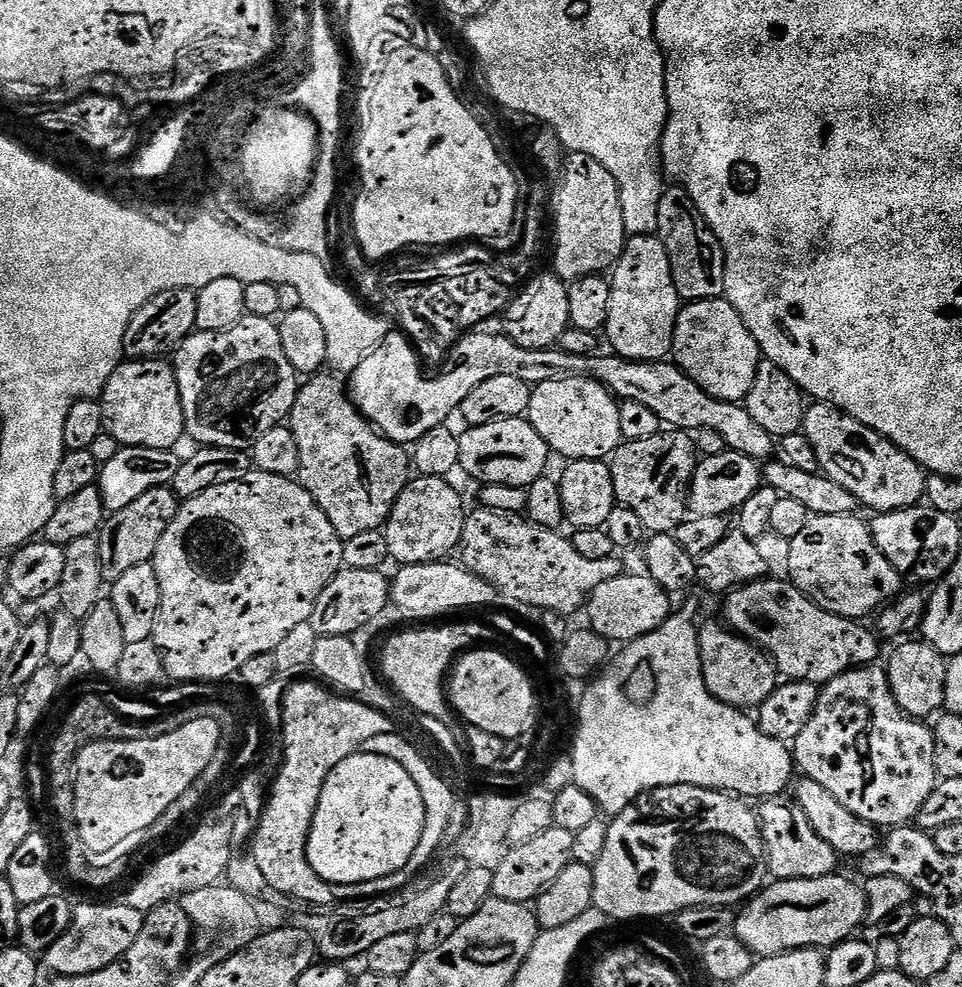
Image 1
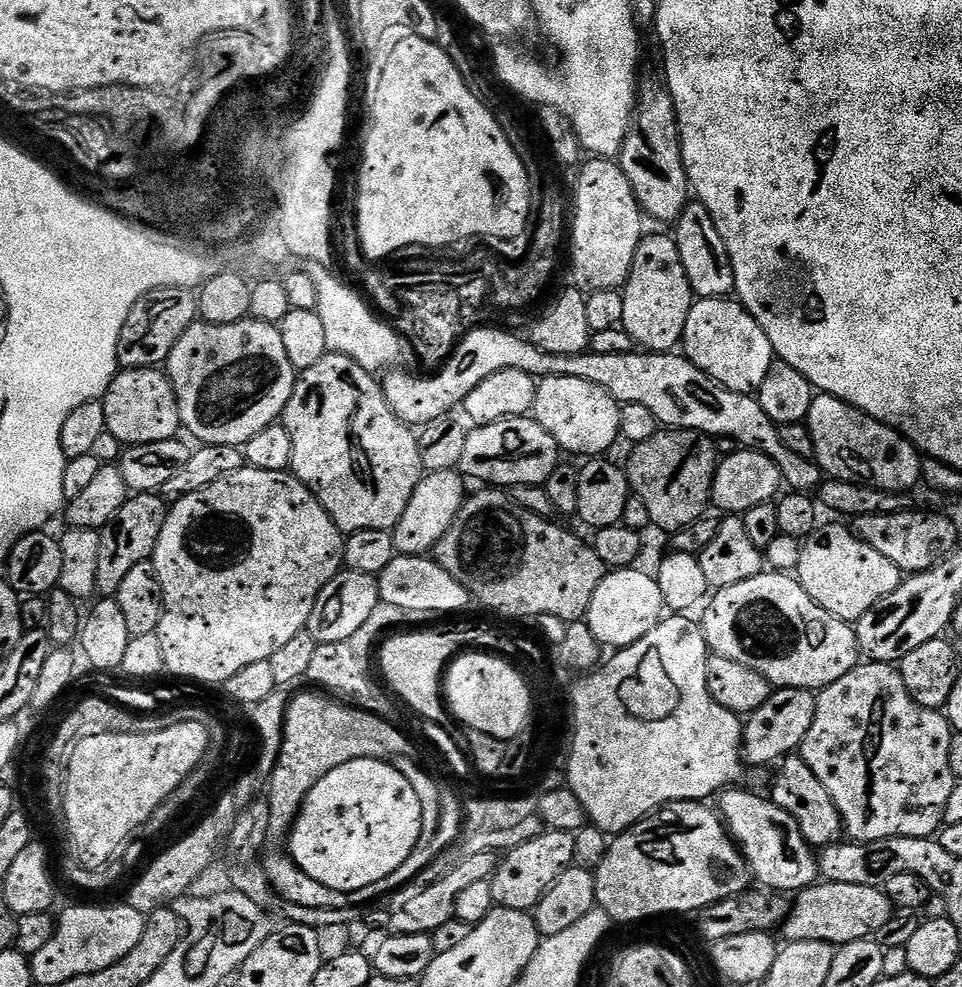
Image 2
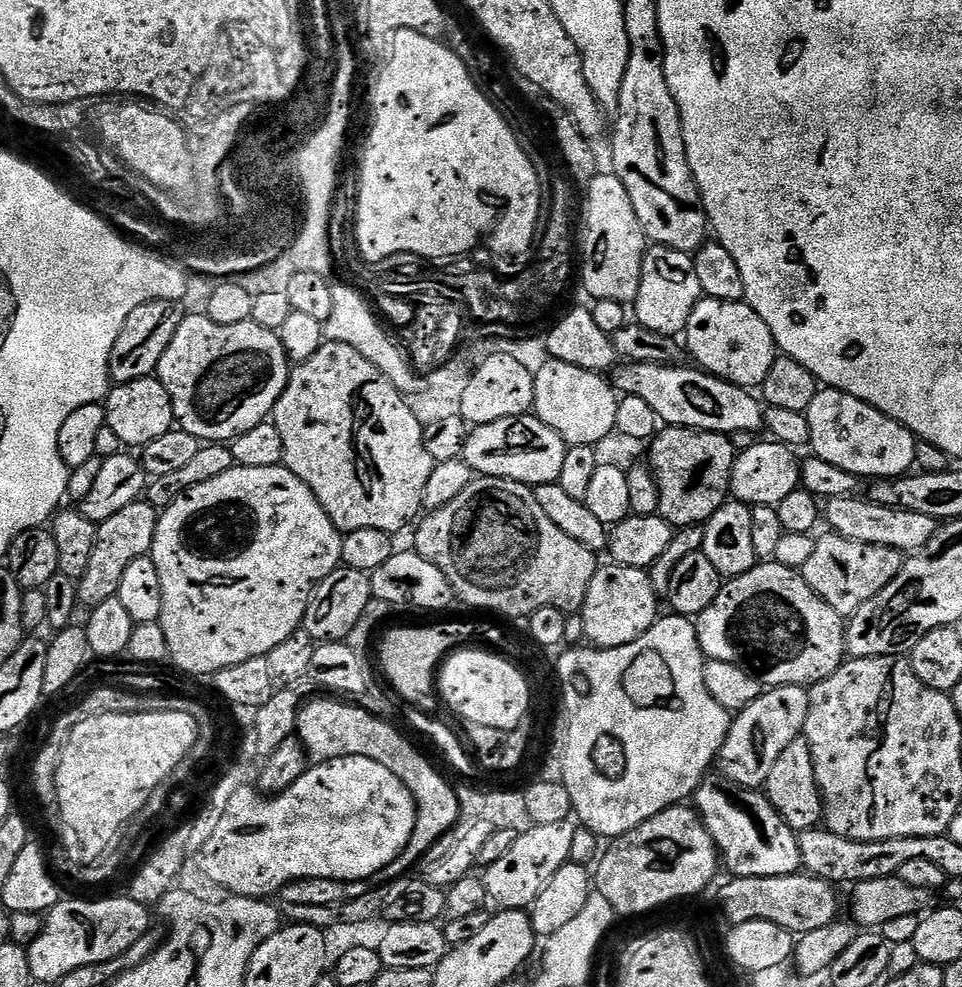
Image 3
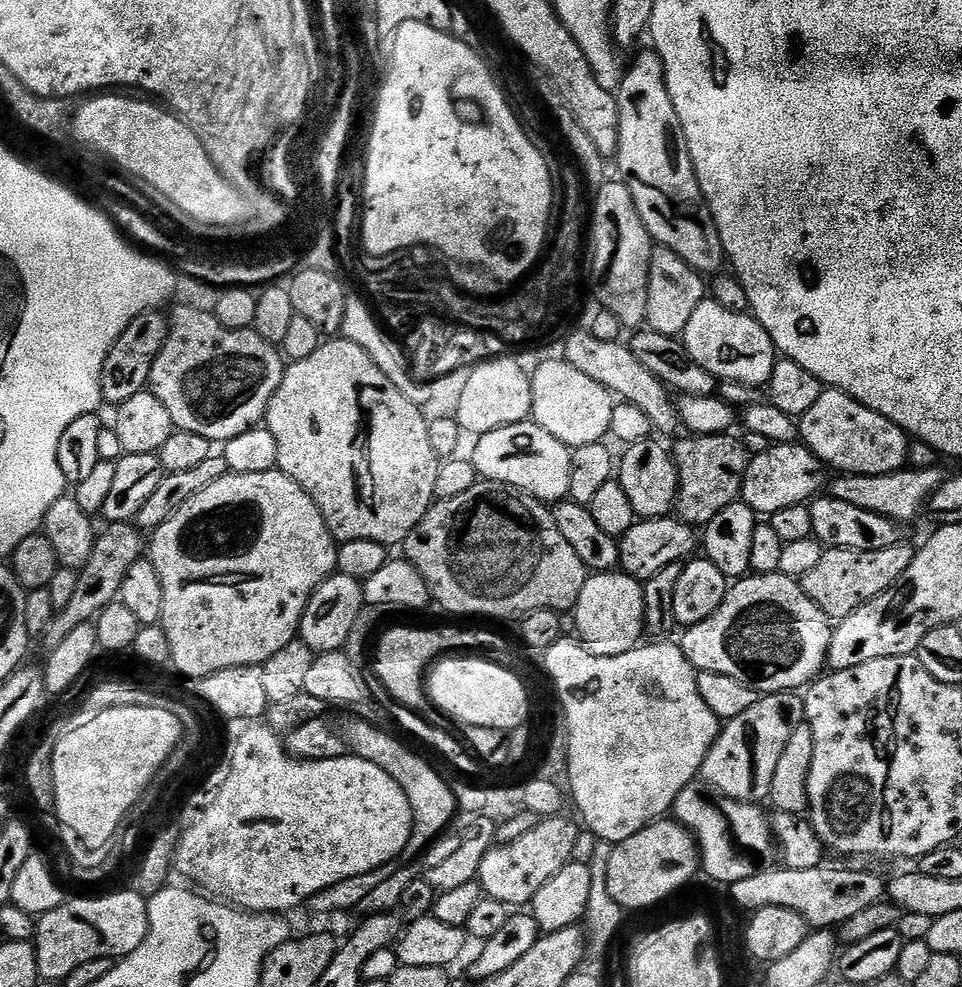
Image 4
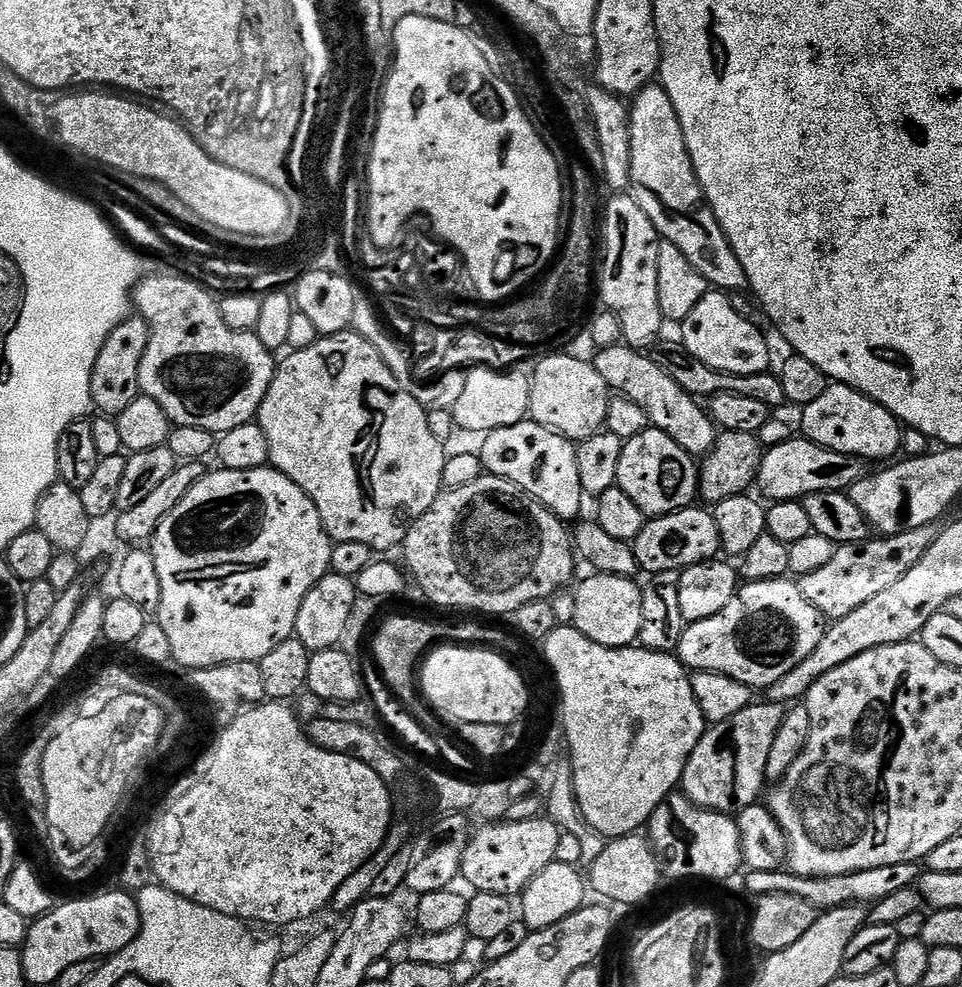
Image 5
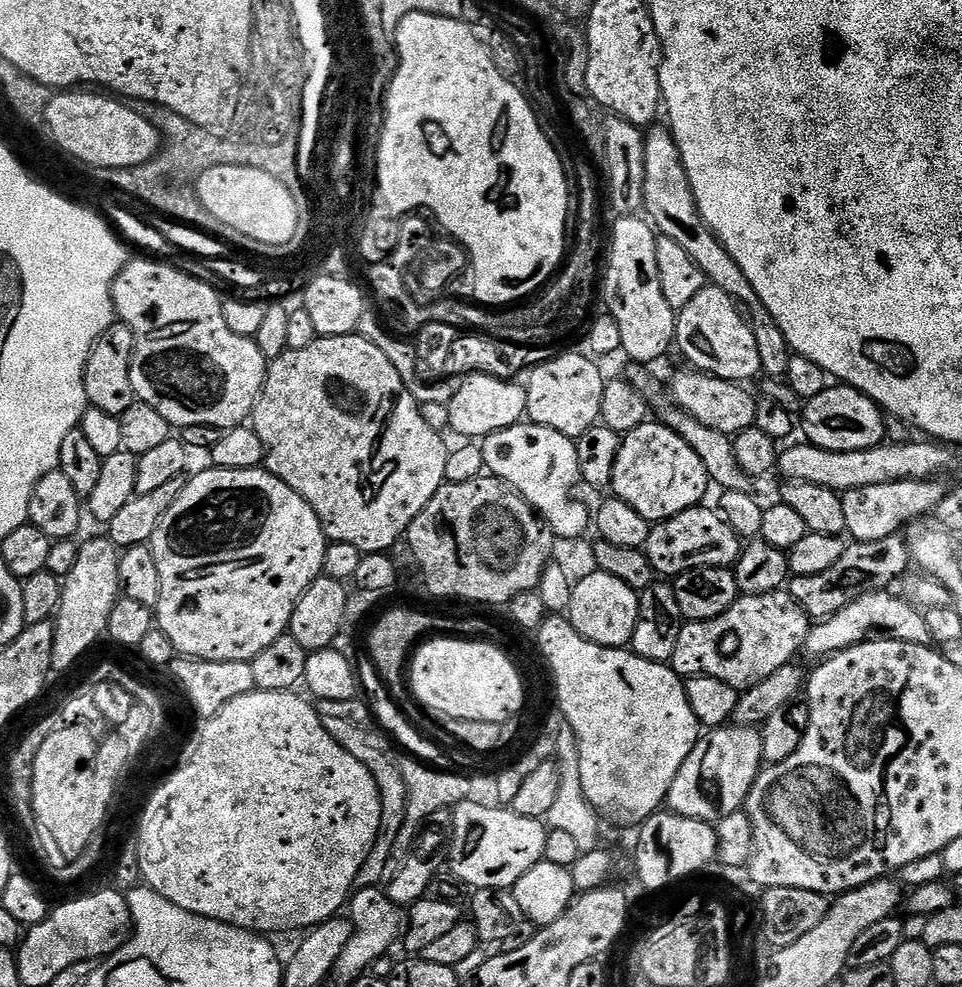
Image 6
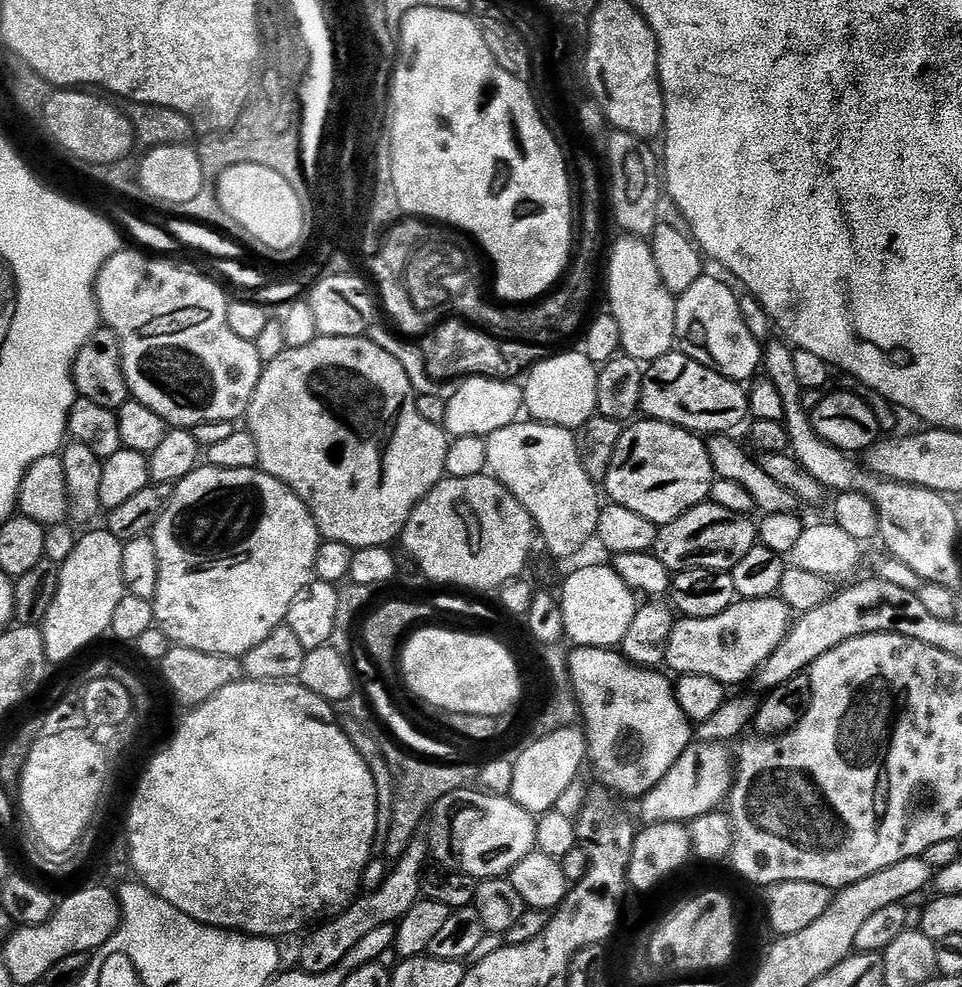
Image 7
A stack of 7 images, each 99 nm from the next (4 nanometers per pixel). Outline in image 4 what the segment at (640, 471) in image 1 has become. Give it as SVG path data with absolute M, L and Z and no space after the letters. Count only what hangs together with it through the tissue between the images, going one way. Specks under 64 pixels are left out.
M688 434L685 437L685 440L677 439L676 448L674 447L680 479L676 508L679 519L685 524L703 526L722 514L726 506L741 499L750 454L744 449L743 443L737 437L735 440L732 434Z

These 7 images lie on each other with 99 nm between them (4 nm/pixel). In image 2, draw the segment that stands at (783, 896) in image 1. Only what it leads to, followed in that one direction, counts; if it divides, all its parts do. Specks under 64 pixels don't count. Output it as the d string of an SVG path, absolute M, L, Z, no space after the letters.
M817 882L795 897L782 924L784 940L825 940L833 946L875 937L892 920L894 905L883 887Z

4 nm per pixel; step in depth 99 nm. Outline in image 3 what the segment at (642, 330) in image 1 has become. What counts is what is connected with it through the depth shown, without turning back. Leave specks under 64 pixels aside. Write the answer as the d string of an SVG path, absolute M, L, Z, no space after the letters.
M652 244L645 251L638 298L634 302L635 323L658 334L679 337L687 329L690 314L701 298L696 261L689 253L679 252L664 244Z

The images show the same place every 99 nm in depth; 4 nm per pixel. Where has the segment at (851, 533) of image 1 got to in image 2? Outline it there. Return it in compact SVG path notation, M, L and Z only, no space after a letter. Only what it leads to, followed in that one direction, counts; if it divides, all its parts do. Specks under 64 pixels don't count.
M824 523L817 526L801 543L800 557L794 575L800 581L802 590L806 590L806 594L810 594L810 598L814 598L814 602L818 602L818 606L822 606L822 610L834 614L840 620L849 622L860 620L862 614L866 614L866 610L870 610L870 606L874 606L878 602L882 602L882 598L894 594L894 590L902 579L900 568L894 566L894 562L890 562L890 558L878 554L878 550L874 550L874 546L861 540L851 527L843 528L840 524Z

